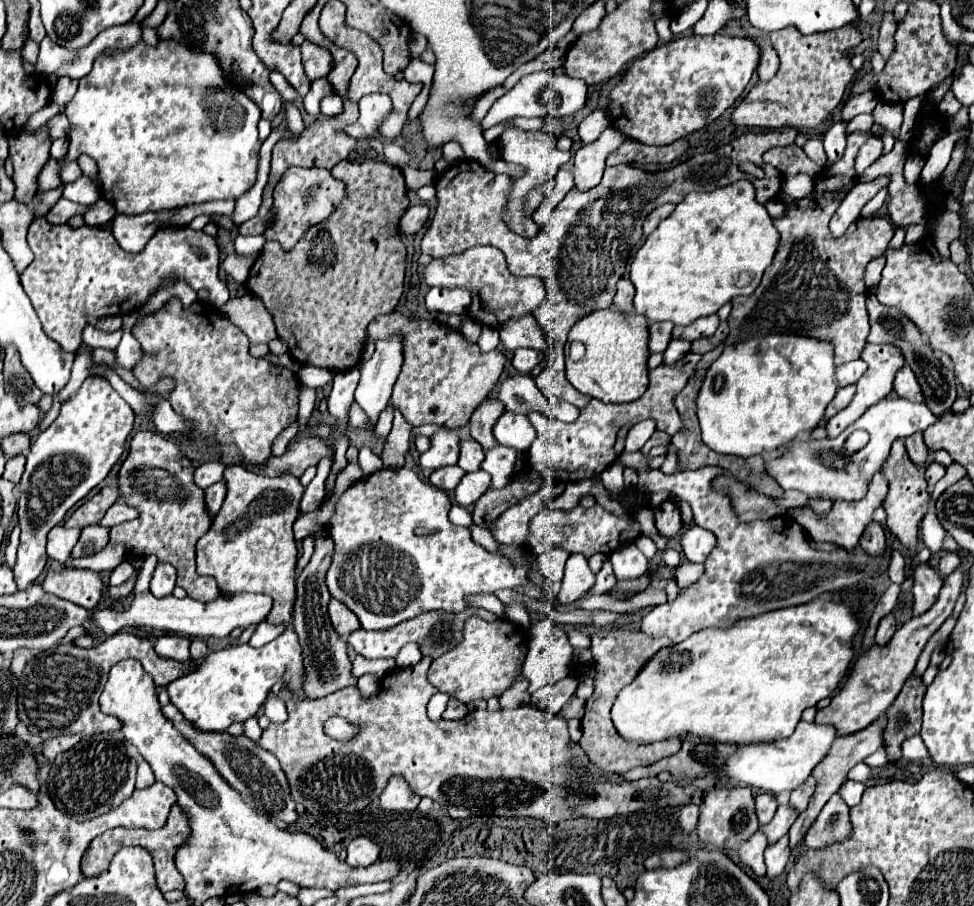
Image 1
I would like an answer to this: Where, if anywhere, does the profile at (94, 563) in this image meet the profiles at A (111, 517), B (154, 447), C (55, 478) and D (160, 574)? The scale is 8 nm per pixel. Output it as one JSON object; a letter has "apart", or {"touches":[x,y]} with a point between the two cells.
{"A":"apart","B":{"touches":[122,547]},"C":"apart","D":"apart"}

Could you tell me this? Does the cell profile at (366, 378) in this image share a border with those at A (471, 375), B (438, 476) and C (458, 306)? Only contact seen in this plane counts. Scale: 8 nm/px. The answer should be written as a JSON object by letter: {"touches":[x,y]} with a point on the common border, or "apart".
{"A":{"touches":[402,362]},"B":"apart","C":"apart"}

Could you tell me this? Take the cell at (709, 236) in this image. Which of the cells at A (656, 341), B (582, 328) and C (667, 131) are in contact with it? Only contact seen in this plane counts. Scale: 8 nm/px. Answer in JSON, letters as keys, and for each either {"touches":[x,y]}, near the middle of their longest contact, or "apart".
{"A":{"touches":[663,321]},"B":{"touches":[642,316]},"C":"apart"}

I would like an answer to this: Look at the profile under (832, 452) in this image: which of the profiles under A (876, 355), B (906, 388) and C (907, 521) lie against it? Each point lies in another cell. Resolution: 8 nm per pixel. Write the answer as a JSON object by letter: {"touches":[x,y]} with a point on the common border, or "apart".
{"A":{"touches":[859,418]},"B":{"touches":[908,400]},"C":{"touches":[889,451]}}

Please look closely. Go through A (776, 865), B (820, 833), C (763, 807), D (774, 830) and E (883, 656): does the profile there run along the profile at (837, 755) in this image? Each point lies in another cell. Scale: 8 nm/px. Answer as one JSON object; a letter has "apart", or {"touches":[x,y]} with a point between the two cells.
{"A":{"touches":[788,842]},"B":{"touches":[817,815]},"C":"apart","D":{"touches":[792,824]},"E":{"touches":[862,728]}}

